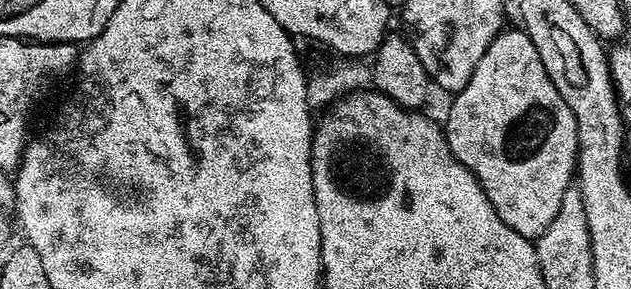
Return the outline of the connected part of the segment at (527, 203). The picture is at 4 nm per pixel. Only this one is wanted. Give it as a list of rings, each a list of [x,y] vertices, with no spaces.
[[[503,29],[490,41],[474,69],[469,83],[455,93],[453,103],[448,107],[448,120],[443,120],[442,130],[450,145],[450,153],[458,162],[470,169],[482,185],[490,205],[514,229],[528,239],[535,240],[554,221],[558,205],[576,167],[578,148],[576,146],[576,122],[570,105],[562,101],[562,93],[554,89],[534,41],[522,29]]]

